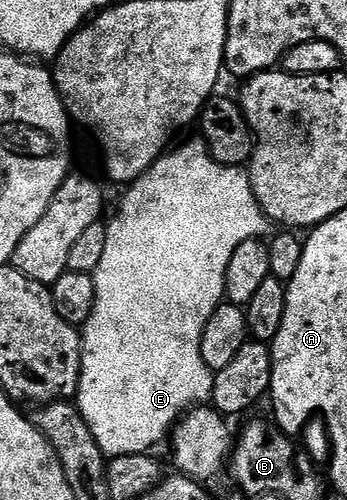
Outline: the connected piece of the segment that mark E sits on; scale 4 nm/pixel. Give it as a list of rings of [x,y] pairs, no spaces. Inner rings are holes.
[[[202,140],[188,143],[184,150],[186,158],[174,153],[174,150],[161,155],[158,168],[147,170],[141,178],[127,187],[128,195],[120,206],[120,215],[113,222],[107,223],[106,252],[102,252],[102,264],[98,264],[96,273],[96,299],[90,316],[82,327],[80,340],[80,388],[78,391],[78,405],[86,424],[90,424],[90,432],[94,432],[94,440],[102,448],[102,452],[109,459],[127,454],[147,454],[160,441],[171,435],[172,427],[188,413],[189,410],[211,403],[214,371],[208,367],[206,360],[202,360],[202,332],[214,316],[216,306],[208,306],[208,290],[223,291],[226,264],[230,248],[242,244],[251,238],[263,239],[269,233],[270,226],[265,221],[265,214],[260,207],[260,199],[252,191],[252,179],[241,167],[223,166],[208,153],[207,146]]]

